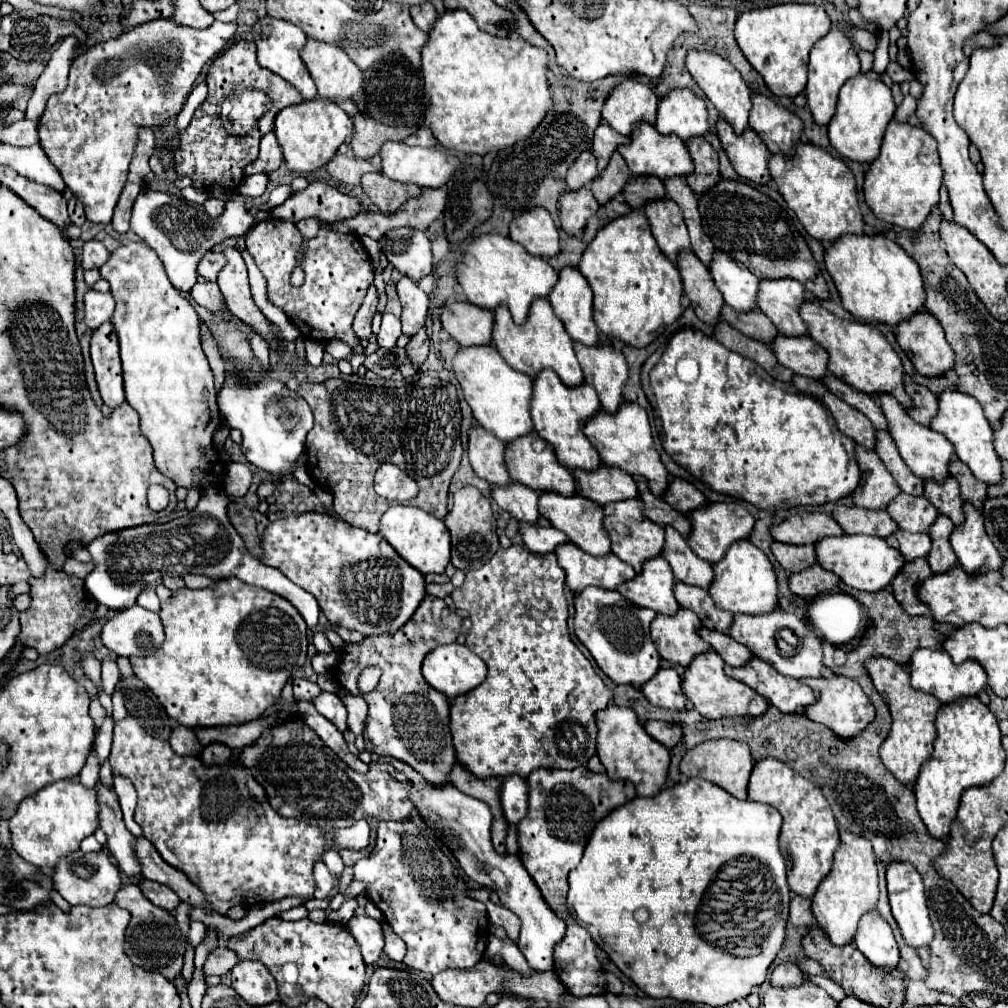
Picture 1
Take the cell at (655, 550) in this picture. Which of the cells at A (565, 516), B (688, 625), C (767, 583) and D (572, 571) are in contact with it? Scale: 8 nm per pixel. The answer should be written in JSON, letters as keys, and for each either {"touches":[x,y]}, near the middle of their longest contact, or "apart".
{"A":{"touches":[606,529]},"B":"apart","C":"apart","D":{"touches":[624,561]}}

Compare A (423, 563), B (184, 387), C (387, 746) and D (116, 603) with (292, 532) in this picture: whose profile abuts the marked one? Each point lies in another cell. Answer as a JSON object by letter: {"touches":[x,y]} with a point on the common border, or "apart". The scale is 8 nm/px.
{"A":{"touches":[399,554]},"B":"apart","C":{"touches":[401,626]},"D":{"touches":[292,581]}}

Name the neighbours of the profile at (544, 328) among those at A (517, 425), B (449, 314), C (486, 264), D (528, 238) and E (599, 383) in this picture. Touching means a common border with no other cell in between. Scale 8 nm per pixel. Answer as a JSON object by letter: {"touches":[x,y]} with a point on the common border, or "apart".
{"A":{"touches":[508,363]},"B":{"touches":[493,328]},"C":{"touches":[528,311]},"D":"apart","E":{"touches":[578,361]}}

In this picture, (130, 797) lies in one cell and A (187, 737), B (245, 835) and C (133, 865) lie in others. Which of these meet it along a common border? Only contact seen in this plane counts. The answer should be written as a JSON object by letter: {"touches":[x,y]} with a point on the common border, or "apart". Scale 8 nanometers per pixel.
{"A":"apart","B":{"touches":[136,801]},"C":{"touches":[122,815]}}

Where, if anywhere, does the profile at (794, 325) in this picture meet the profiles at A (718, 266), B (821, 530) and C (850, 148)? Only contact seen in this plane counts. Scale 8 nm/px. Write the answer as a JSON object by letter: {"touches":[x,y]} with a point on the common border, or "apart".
{"A":{"touches":[757,294]},"B":"apart","C":"apart"}

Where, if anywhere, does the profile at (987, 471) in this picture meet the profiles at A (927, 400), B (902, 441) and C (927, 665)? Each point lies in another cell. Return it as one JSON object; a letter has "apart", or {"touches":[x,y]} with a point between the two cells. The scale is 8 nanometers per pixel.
{"A":{"touches":[937,412]},"B":{"touches":[946,438]},"C":"apart"}

